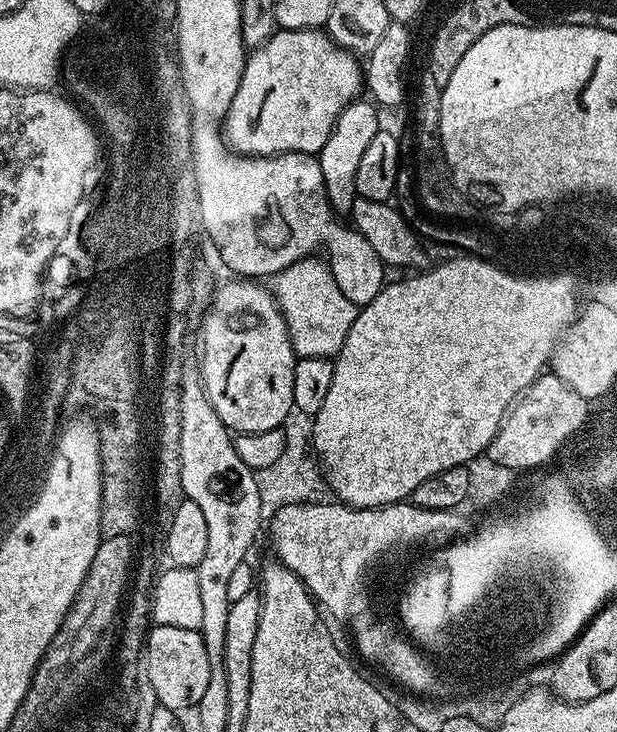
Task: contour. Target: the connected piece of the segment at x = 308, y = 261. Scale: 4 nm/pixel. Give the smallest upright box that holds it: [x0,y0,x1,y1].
[270,255,358,358]

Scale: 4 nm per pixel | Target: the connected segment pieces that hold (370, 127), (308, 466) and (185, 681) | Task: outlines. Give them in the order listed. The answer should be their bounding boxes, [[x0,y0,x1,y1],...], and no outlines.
[[318,98,382,213],[256,406,326,518],[143,626,210,714]]

